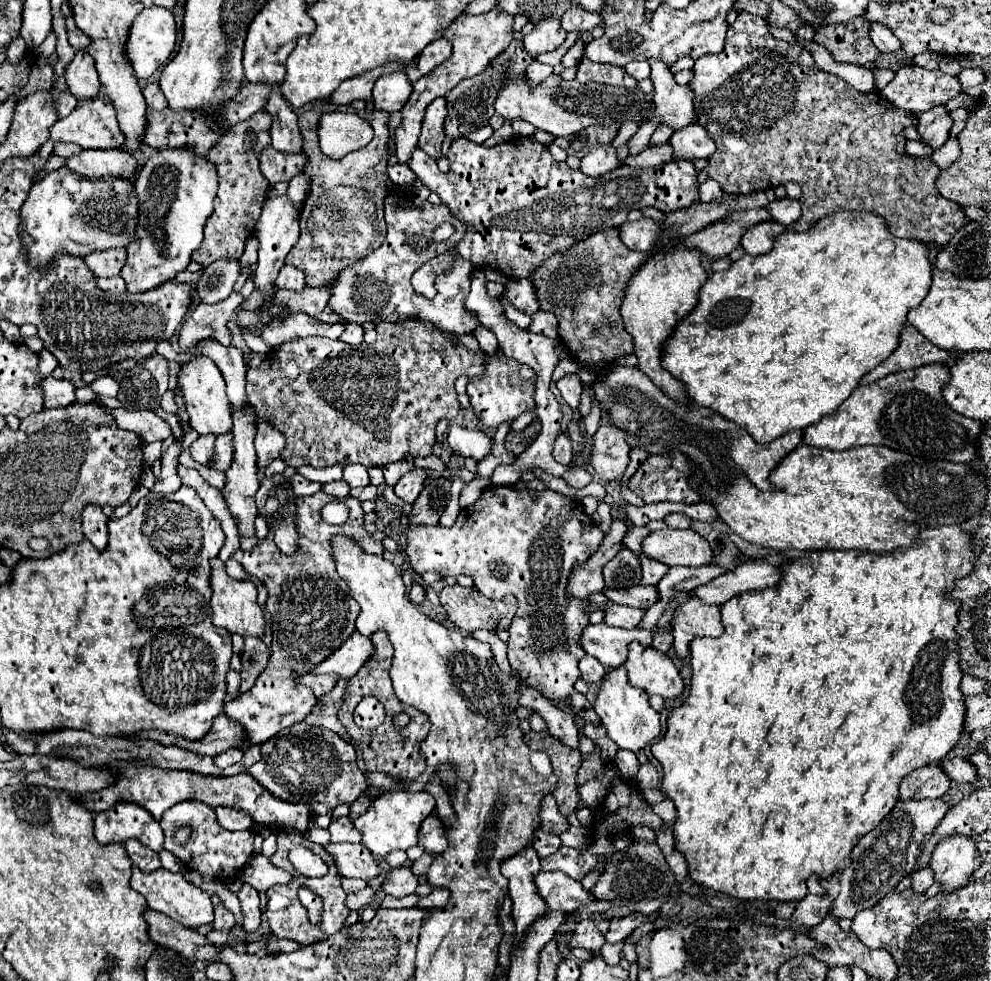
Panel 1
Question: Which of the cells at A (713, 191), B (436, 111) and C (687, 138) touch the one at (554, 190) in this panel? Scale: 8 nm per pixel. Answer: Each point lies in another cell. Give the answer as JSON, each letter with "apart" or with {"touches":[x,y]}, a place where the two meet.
{"A":{"touches":[697,192]},"B":{"touches":[426,153]},"C":{"touches":[683,159]}}

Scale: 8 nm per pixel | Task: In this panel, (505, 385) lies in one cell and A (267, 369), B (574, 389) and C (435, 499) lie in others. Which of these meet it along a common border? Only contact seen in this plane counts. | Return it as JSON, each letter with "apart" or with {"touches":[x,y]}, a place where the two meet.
{"A":{"touches":[482,371]},"B":"apart","C":"apart"}

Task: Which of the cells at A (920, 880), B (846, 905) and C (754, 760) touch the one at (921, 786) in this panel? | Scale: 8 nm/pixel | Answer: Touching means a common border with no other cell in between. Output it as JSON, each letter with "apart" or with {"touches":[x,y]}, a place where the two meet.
{"A":"apart","B":{"touches":[920,799]},"C":{"touches":[908,773]}}

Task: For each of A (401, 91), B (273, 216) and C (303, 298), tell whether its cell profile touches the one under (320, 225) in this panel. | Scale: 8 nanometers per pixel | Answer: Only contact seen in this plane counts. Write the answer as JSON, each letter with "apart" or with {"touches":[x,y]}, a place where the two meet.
{"A":{"touches":[382,110]},"B":{"touches":[298,237]},"C":{"touches":[317,286]}}

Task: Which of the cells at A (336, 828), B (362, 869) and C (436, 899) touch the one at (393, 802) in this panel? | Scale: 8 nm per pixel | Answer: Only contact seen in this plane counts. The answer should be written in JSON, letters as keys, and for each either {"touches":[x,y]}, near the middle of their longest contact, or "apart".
{"A":{"touches":[357,829]},"B":{"touches":[369,850]},"C":"apart"}

